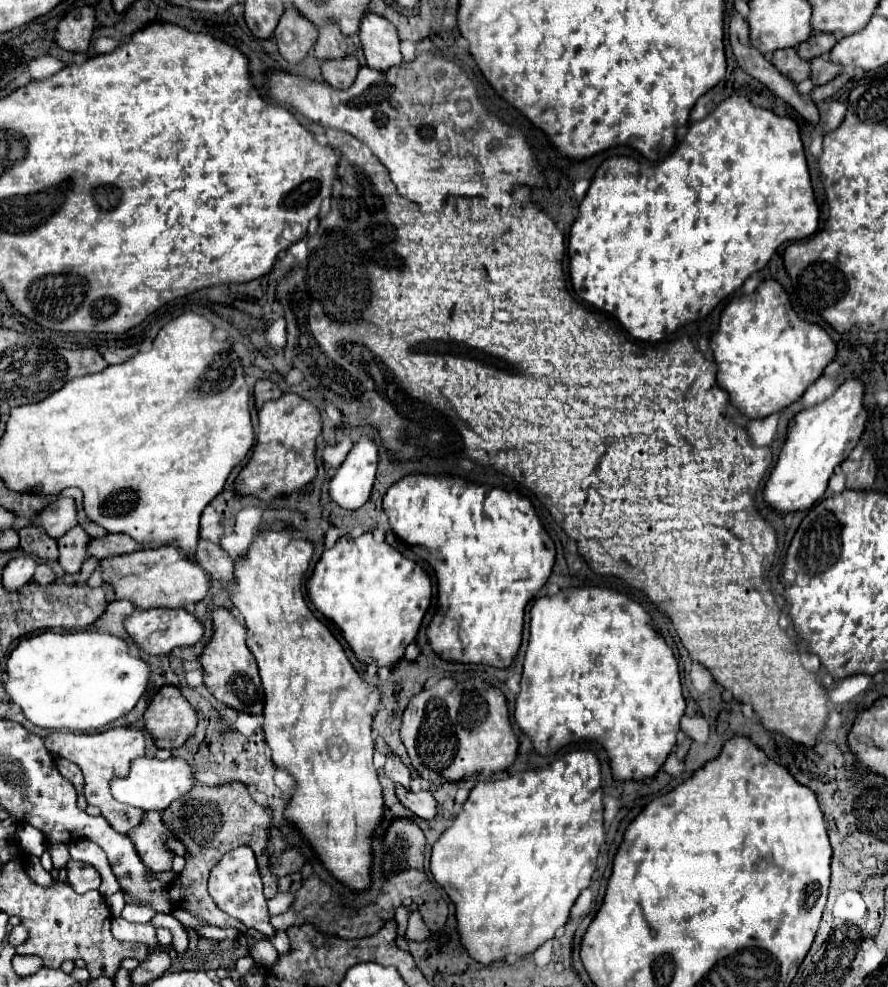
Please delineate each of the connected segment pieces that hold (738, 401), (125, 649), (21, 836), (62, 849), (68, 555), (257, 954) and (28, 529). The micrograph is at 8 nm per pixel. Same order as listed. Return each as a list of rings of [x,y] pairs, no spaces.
[[[765,280],[755,292],[737,296],[723,308],[719,330],[711,340],[711,350],[717,362],[719,386],[729,392],[731,402],[749,418],[765,418],[793,404],[823,374],[825,366],[837,354],[835,342],[819,324],[799,318],[787,290],[777,280]]]
[[[77,630],[77,632],[41,632],[37,636],[23,638],[17,648],[9,654],[7,660],[9,682],[5,690],[11,696],[11,702],[21,706],[23,714],[39,728],[51,730],[97,730],[109,722],[129,714],[139,698],[145,694],[151,666],[129,654],[129,646],[123,638],[113,634],[101,634],[97,630]]]
[[[19,824],[19,826],[17,826],[17,842],[19,842],[19,848],[21,848],[25,854],[41,856],[41,854],[45,852],[43,832],[37,830],[37,828],[33,828],[33,826]]]
[[[64,843],[48,844],[47,850],[50,853],[54,868],[64,868],[70,859],[69,845]]]
[[[75,526],[59,538],[59,564],[67,574],[79,572],[83,560],[87,558],[87,540],[91,538],[81,526]]]
[[[266,938],[257,941],[249,953],[257,964],[265,968],[274,965],[278,960],[278,952]]]
[[[35,524],[25,526],[19,530],[19,536],[21,536],[21,548],[27,554],[35,554],[47,560],[57,558],[57,540],[51,538],[45,530],[39,530],[39,526]]]

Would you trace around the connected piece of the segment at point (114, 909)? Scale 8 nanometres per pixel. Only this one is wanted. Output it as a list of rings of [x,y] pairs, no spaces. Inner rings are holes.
[[[115,892],[113,896],[107,898],[107,904],[109,904],[109,910],[111,910],[113,918],[119,918],[121,916],[121,910],[123,910],[123,894],[121,892]]]

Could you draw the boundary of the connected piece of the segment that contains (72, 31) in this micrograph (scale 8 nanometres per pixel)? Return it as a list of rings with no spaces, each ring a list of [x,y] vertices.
[[[91,6],[71,10],[57,26],[55,40],[71,52],[87,52],[95,30],[95,10]]]

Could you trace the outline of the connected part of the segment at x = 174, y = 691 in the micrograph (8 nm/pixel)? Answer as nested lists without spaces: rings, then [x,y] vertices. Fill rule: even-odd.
[[[163,686],[145,712],[145,728],[157,748],[179,748],[197,728],[197,712],[177,686]]]

